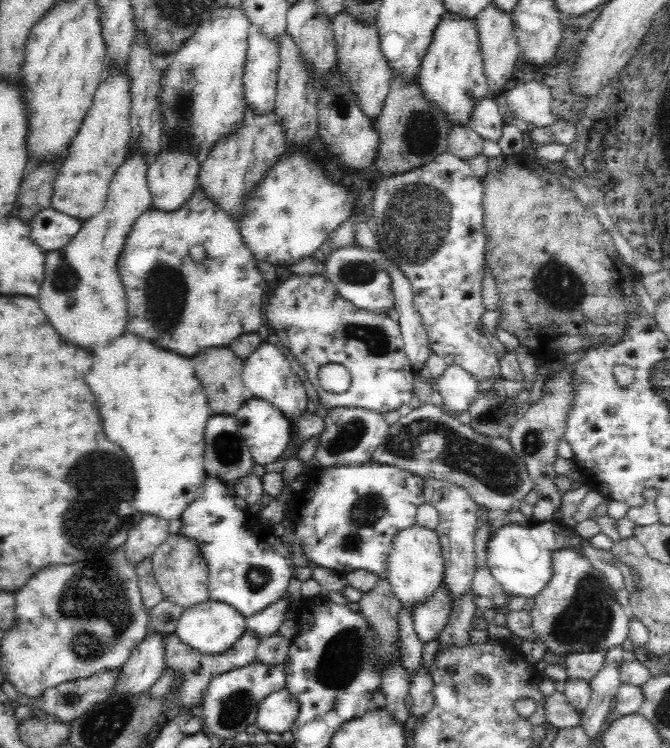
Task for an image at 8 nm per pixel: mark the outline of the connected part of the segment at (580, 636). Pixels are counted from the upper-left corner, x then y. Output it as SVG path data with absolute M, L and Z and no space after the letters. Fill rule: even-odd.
M562 547L552 554L552 572L546 586L535 594L535 603L530 610L538 641L554 654L579 652L605 652L621 645L628 636L629 609L616 599L616 591L606 576L574 547Z

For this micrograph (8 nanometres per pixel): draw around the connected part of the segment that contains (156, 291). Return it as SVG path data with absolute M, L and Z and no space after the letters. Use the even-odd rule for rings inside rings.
M200 186L177 210L162 211L150 205L134 219L118 254L117 271L127 302L125 330L158 347L192 358L200 350L228 347L241 334L261 332L262 300L268 282L262 276L258 261L244 244L237 222L218 203L210 202ZM192 248L202 248L204 256L194 260L190 255Z

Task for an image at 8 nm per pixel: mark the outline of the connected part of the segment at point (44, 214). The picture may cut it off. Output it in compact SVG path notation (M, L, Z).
M50 207L38 212L30 223L32 239L48 252L66 246L80 232L83 221Z

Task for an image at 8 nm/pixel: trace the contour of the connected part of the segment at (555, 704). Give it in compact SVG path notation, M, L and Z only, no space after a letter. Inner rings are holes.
M554 691L546 697L544 710L548 722L558 730L582 725L582 714L570 704L564 693Z

